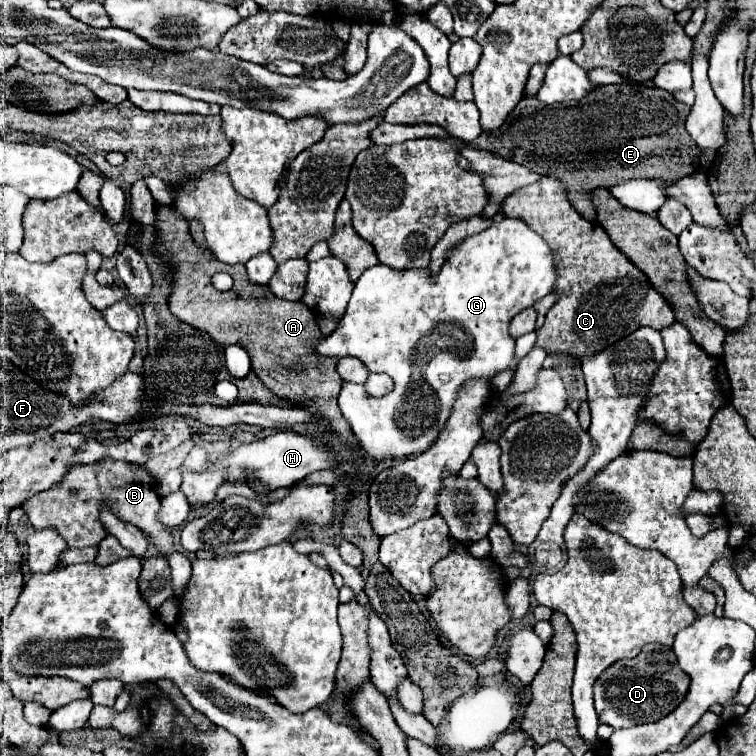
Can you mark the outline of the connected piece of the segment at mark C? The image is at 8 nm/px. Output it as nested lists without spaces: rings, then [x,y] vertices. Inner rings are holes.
[[[547,176],[531,186],[519,188],[505,200],[503,210],[507,216],[523,218],[531,224],[553,250],[559,276],[555,292],[559,300],[549,310],[537,338],[537,346],[543,346],[549,354],[565,354],[571,348],[573,354],[581,358],[611,346],[641,326],[663,330],[675,322],[673,308],[665,304],[647,276],[611,244],[607,232],[599,228],[599,224],[583,220],[583,216],[571,208],[567,188],[563,188],[559,180]]]

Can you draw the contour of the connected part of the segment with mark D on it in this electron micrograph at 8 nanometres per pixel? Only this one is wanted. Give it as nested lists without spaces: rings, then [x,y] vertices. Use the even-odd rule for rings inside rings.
[[[647,644],[635,658],[623,658],[599,676],[593,688],[593,700],[601,724],[629,728],[665,718],[685,700],[687,690],[689,676],[679,668],[673,650],[661,644]]]

